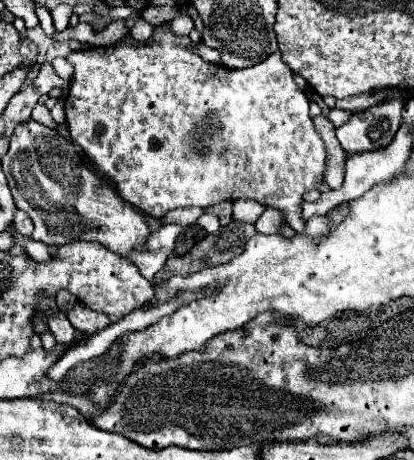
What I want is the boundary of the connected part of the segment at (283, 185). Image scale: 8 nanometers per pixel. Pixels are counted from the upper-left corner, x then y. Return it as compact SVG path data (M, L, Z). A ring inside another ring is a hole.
M163 21L155 25L153 35L149 43L143 45L131 45L131 43L119 43L113 47L93 47L83 51L73 51L67 55L67 61L73 65L73 79L69 85L69 95L65 99L65 117L71 137L75 137L75 143L79 143L83 149L91 149L91 161L99 167L103 175L109 179L115 179L117 193L129 201L131 205L139 207L151 217L163 217L167 211L177 207L203 207L209 209L219 203L235 203L239 199L253 199L263 207L279 209L285 217L285 221L295 229L303 231L303 219L301 219L301 203L303 195L317 187L317 183L323 181L325 173L325 145L319 133L315 131L315 125L309 117L309 99L307 95L297 87L293 81L293 71L281 61L281 53L273 53L263 63L247 67L247 69L227 69L217 63L205 61L197 51L197 43L189 39L189 35L175 35L169 27L169 21ZM291 207L297 207L299 213L285 213Z

